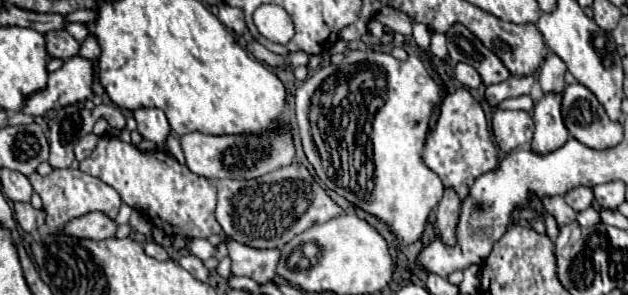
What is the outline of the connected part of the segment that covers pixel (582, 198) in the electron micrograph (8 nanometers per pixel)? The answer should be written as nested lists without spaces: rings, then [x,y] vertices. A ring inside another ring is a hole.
[[[576,187],[576,189],[568,191],[568,193],[564,195],[564,199],[566,199],[566,203],[568,203],[574,211],[584,211],[584,209],[588,209],[588,207],[592,205],[594,195],[592,195],[592,189],[590,189],[590,187]]]

